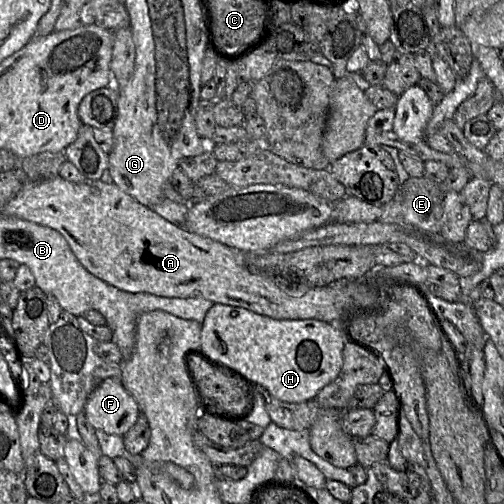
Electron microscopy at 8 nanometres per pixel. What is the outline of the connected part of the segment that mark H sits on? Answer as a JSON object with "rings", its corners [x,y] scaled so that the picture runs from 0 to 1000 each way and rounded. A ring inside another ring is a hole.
{"rings":[[[425,601],[399,641],[397,688],[427,714],[490,748],[510,768],[522,768],[542,788],[589,800],[621,792],[673,742],[681,720],[679,694],[685,673],[690,673],[681,661],[683,647],[627,633],[552,635],[482,609]]]}

